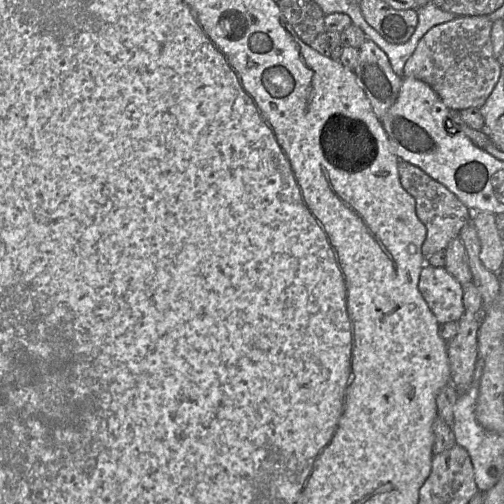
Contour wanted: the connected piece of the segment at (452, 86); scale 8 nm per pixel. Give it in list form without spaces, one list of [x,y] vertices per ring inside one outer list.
[[[488,15],[457,17],[432,27],[407,60],[403,76],[427,83],[449,109],[480,109],[495,88],[502,71],[491,41],[493,22]]]

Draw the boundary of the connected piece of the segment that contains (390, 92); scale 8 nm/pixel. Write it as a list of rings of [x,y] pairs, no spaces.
[[[369,37],[358,50],[354,73],[376,116],[382,119],[397,100],[403,77],[393,71],[387,55]]]

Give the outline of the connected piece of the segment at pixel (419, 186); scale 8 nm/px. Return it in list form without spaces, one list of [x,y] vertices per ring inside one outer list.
[[[399,160],[398,171],[403,188],[415,199],[416,214],[426,228],[427,234],[422,245],[422,254],[427,260],[438,251],[444,251],[469,221],[469,209],[443,184],[431,178],[419,167]]]

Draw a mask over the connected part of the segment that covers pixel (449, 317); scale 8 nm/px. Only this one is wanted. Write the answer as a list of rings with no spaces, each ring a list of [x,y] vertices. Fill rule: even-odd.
[[[426,264],[418,288],[439,324],[459,322],[464,316],[463,285],[445,268]]]

